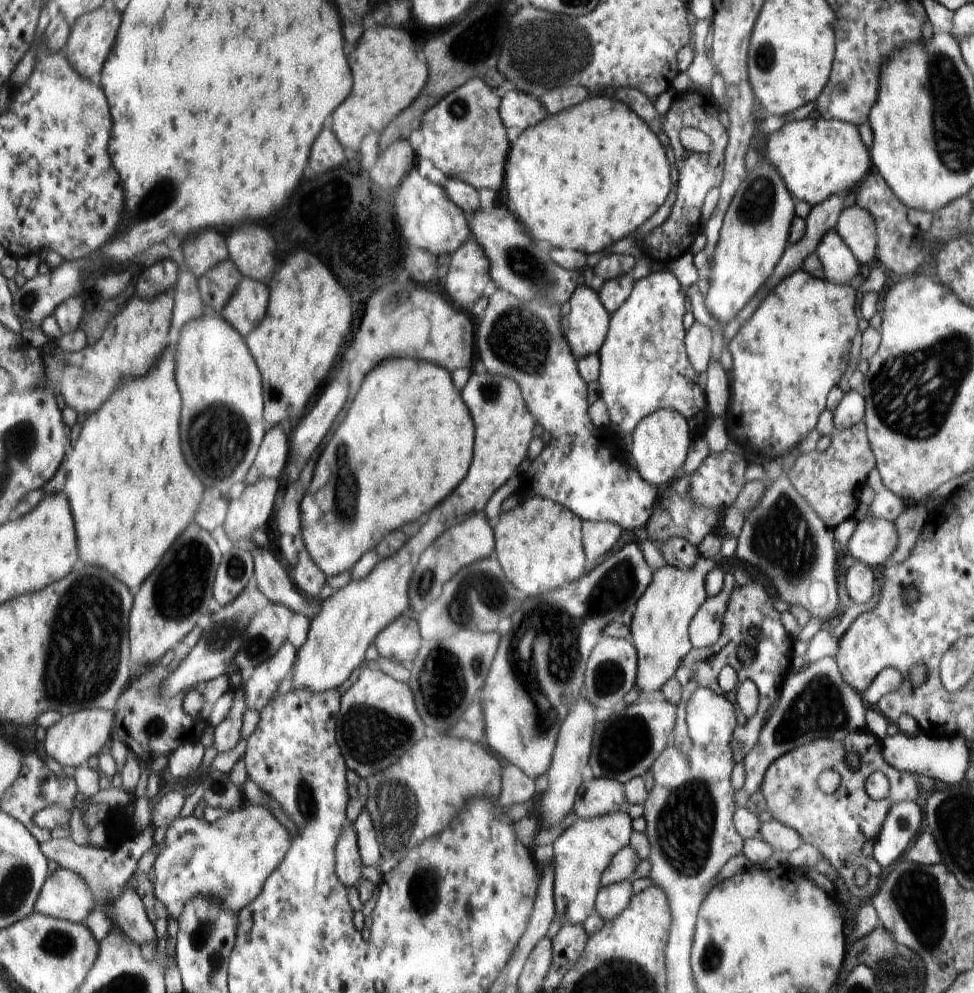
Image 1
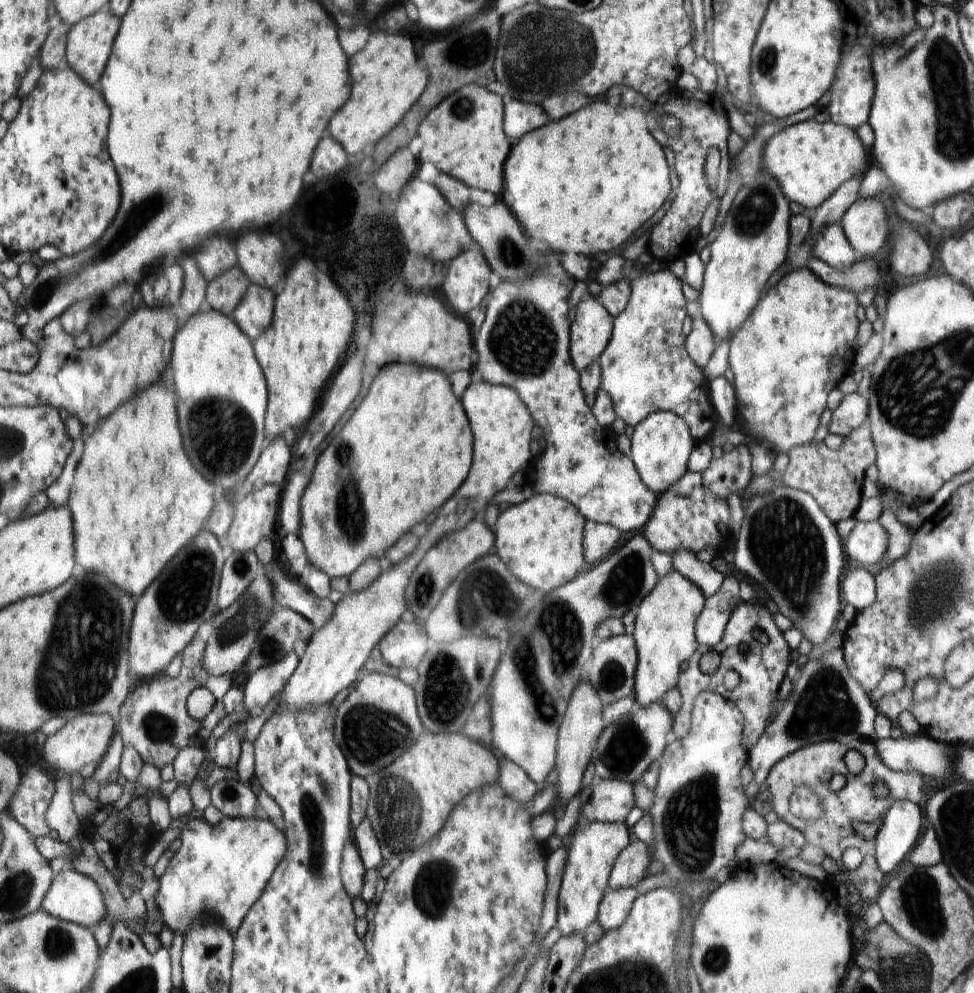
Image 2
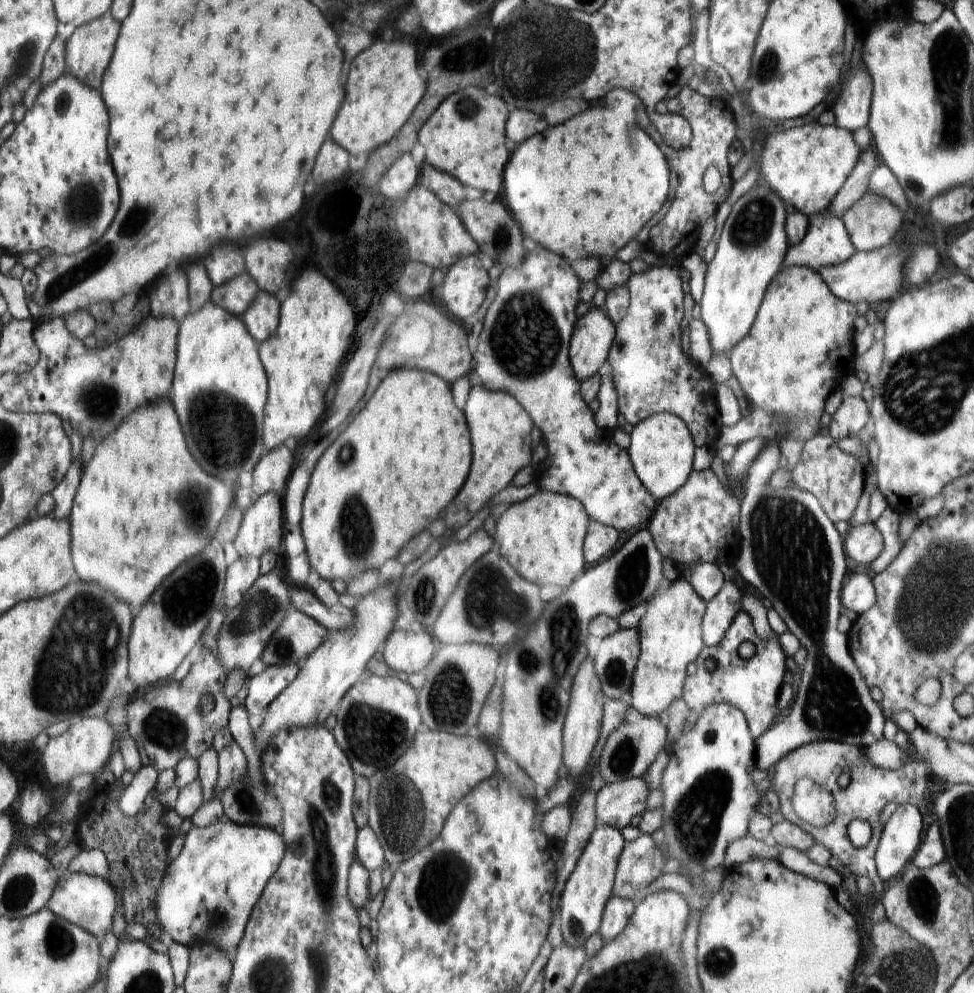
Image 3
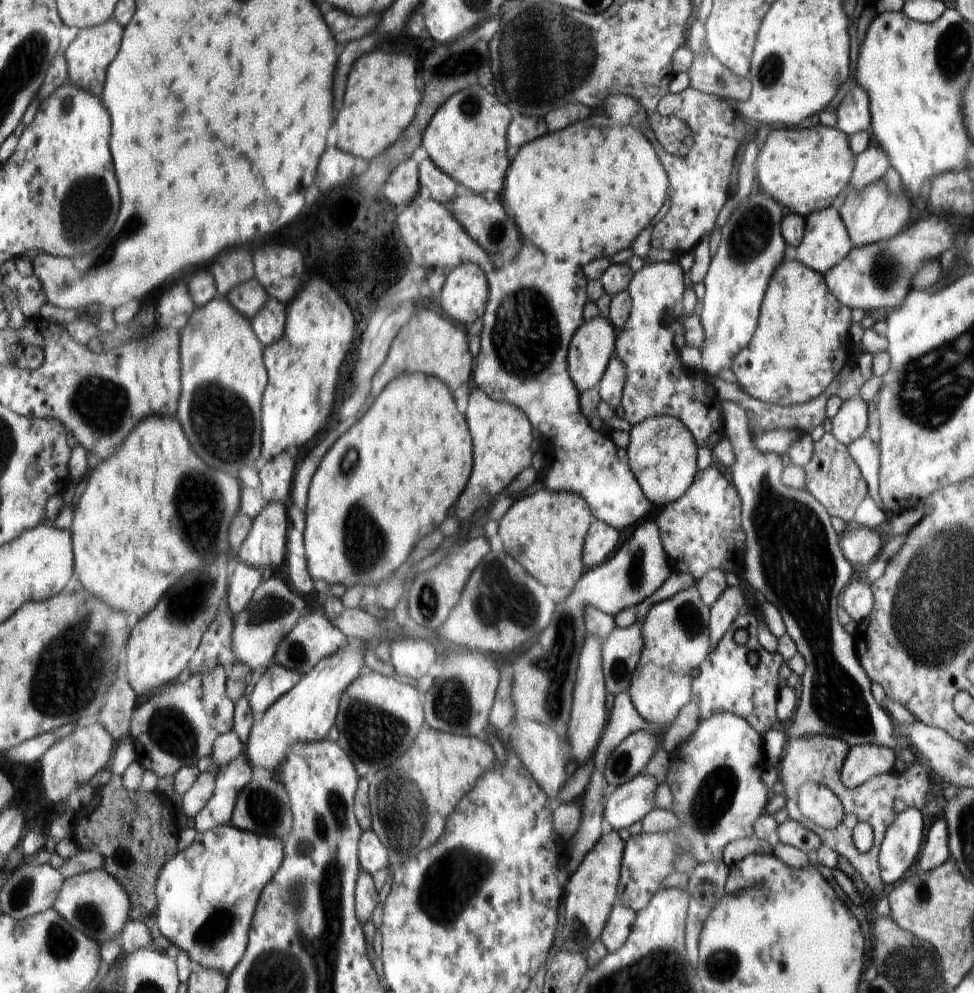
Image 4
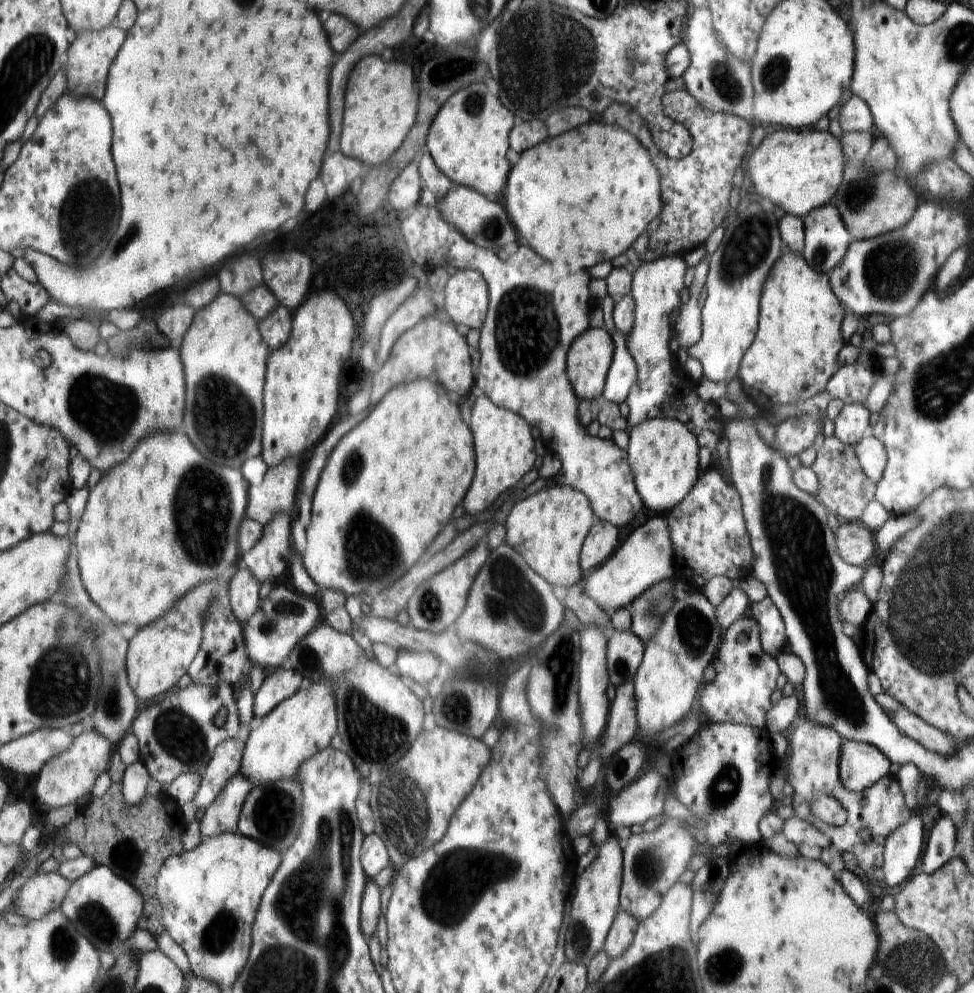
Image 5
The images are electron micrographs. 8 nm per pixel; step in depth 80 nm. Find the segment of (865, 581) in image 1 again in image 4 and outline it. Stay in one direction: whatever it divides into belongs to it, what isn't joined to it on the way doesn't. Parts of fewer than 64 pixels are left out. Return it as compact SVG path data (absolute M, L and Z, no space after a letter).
M863 577L852 581L844 588L843 607L851 620L859 623L864 620L873 609L872 589L864 582Z

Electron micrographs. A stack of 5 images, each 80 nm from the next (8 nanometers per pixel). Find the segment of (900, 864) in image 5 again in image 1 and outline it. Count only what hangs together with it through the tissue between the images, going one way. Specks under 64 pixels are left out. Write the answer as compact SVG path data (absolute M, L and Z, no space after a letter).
M915 802L894 803L881 832L871 845L871 853L882 867L891 867L904 857L922 824L922 810Z

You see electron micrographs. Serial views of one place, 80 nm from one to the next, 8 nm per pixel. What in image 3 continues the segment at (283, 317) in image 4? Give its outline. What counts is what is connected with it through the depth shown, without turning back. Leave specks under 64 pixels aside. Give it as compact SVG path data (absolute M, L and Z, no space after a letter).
M259 290L251 307L242 316L243 322L258 344L276 333L281 304L278 298L280 297L271 295L265 290Z

